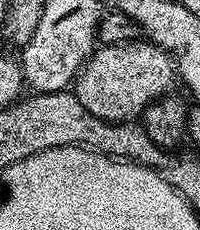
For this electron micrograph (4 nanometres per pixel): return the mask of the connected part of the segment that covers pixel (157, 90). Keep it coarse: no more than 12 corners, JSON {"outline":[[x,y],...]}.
{"outline":[[148,40],[94,49],[79,104],[140,119],[174,89],[175,63]]}

